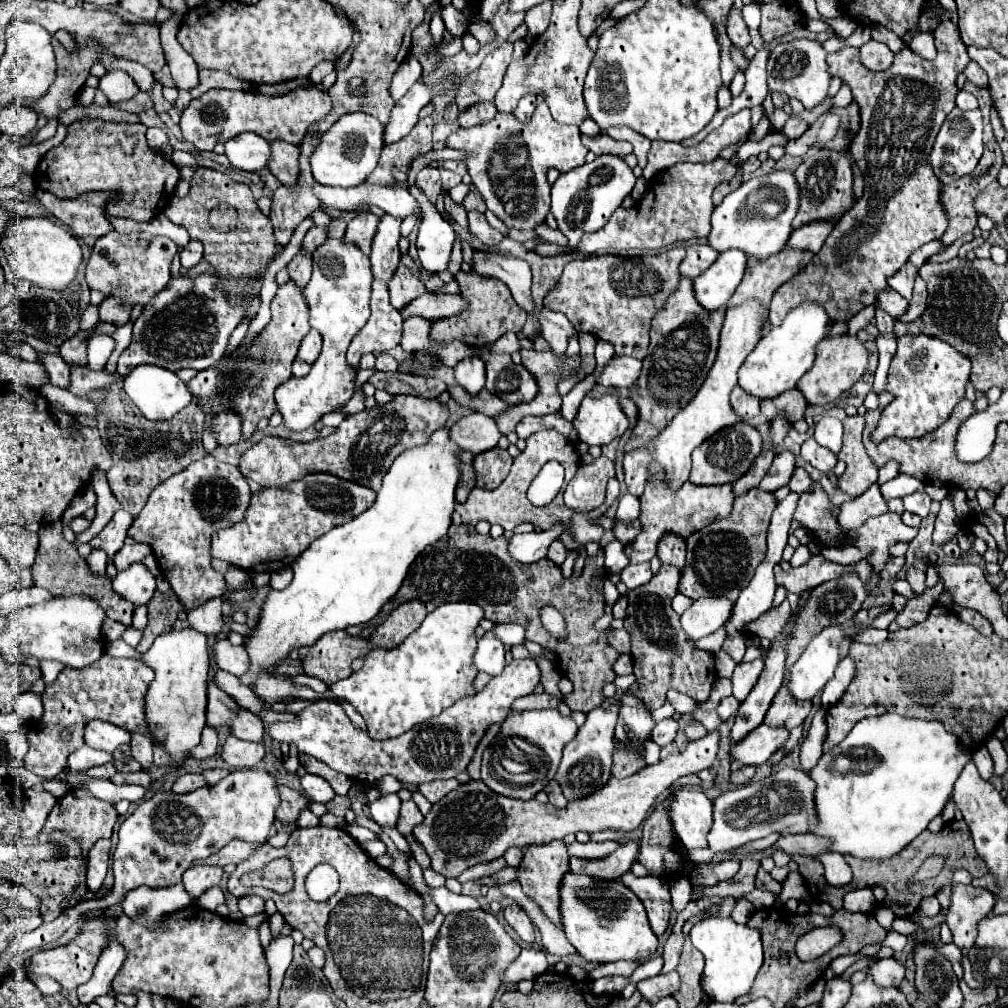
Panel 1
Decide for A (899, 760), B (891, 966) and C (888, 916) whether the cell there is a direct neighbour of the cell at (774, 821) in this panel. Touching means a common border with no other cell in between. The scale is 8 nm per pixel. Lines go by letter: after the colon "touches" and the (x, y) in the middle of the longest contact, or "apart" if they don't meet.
A: touches (813, 800)
B: apart
C: apart

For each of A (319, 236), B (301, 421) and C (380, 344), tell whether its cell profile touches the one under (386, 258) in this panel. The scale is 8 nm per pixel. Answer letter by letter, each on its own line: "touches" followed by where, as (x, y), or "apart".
A: apart
B: touches (370, 266)
C: touches (379, 279)

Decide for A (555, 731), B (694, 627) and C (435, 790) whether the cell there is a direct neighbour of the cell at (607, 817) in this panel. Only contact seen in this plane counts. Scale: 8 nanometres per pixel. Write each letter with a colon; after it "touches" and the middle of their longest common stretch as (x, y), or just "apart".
A: touches (503, 794)
B: apart
C: touches (445, 794)

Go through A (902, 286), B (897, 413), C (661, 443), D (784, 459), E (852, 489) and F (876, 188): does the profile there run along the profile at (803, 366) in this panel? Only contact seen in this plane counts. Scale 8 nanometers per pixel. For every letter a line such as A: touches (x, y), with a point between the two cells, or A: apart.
A: apart
B: apart
C: touches (744, 360)
D: apart
E: apart
F: touches (805, 302)

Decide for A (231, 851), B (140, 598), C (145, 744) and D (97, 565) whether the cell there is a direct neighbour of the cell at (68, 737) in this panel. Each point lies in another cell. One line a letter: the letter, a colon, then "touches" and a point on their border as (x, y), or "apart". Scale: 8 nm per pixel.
A: apart
B: apart
C: touches (139, 733)
D: apart

